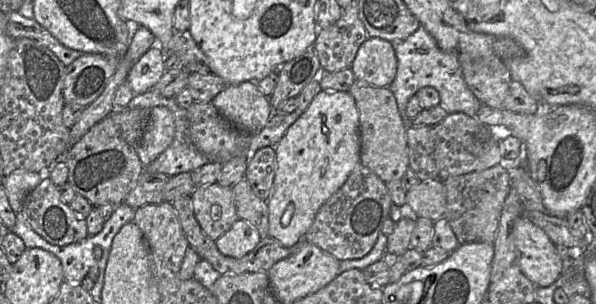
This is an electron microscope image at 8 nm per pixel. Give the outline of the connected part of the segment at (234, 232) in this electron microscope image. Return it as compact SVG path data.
M239 218L216 240L216 246L224 256L241 258L250 253L260 241L258 230L249 222Z

